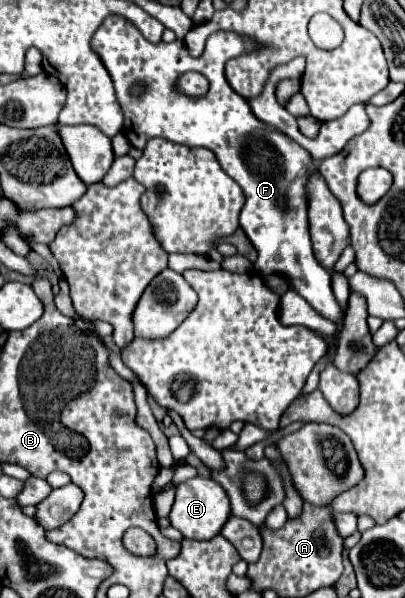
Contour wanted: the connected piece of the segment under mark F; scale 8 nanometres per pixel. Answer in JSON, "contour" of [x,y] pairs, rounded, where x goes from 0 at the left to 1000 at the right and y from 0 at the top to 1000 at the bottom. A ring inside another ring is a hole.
{"contour":[[[264,28],[264,35],[230,59],[225,75],[240,85],[240,92],[249,95],[254,109],[264,112],[264,119],[269,119],[279,139],[284,139],[284,159],[289,159],[289,169],[294,169],[294,176],[304,182],[304,192],[309,192],[304,226],[323,236],[323,242],[338,246],[338,249],[358,249],[358,239],[368,232],[398,229],[398,222],[402,222],[402,232],[412,232],[412,236],[462,242],[462,246],[506,246],[506,249],[526,253],[531,263],[541,263],[536,269],[541,269],[546,283],[570,299],[580,299],[595,309],[600,323],[605,323],[605,343],[600,343],[595,360],[590,360],[590,376],[600,380],[615,403],[625,406],[625,413],[640,423],[640,430],[630,436],[630,453],[649,457],[649,460],[704,457],[719,467],[723,483],[743,497],[753,497],[758,507],[793,530],[812,533],[817,540],[837,540],[837,533],[847,530],[847,517],[842,517],[842,510],[832,507],[832,500],[817,487],[817,457],[783,440],[783,433],[773,430],[773,420],[768,420],[768,403],[763,403],[753,306],[758,306],[763,293],[783,283],[778,269],[768,266],[768,259],[748,246],[738,246],[728,236],[719,236],[709,226],[699,226],[694,219],[669,216],[664,209],[630,199],[612,169],[585,159],[565,140],[558,140],[556,125],[551,125],[556,105],[565,99],[580,99],[600,89],[637,84],[644,75],[630,65],[620,65],[610,59],[590,59],[580,52],[536,52],[511,65],[501,92],[496,95],[472,95],[447,69],[427,69],[427,72],[402,72],[398,69],[393,75],[373,75],[304,28]],[[462,119],[486,119],[501,129],[511,129],[516,152],[501,162],[457,159],[437,145],[442,129]],[[338,135],[363,142],[363,152],[343,166],[319,159],[319,145]]]}

